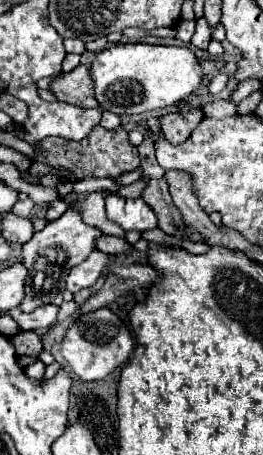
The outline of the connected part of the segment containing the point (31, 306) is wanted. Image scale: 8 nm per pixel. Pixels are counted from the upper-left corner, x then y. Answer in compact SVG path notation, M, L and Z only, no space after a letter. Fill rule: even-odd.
M68 207L68 211L60 219L48 223L42 231L34 233L34 237L24 245L22 251L24 257L22 263L28 269L26 297L22 301L22 311L34 311L40 305L56 301L64 291L64 279L70 273L70 269L74 265L80 265L96 249L96 241L102 235L104 233L100 229L84 223L82 213L74 207Z

